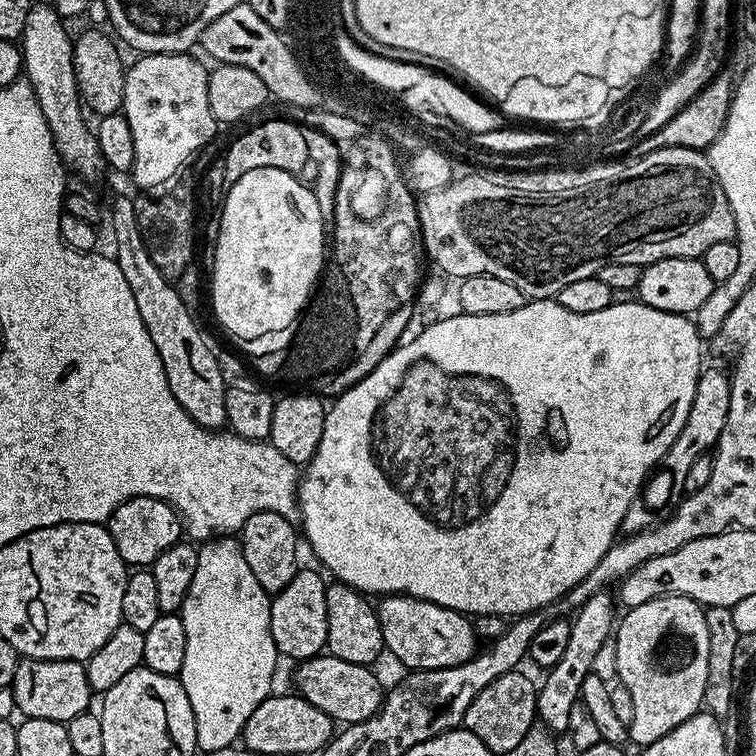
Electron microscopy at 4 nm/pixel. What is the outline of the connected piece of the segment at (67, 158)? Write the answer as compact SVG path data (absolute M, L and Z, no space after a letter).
M46 2L33 3L22 37L22 72L38 98L40 115L50 126L56 153L69 169L84 180L100 180L106 165L98 150L95 131L84 121L86 109L76 85L72 61L73 37L64 29L65 21Z

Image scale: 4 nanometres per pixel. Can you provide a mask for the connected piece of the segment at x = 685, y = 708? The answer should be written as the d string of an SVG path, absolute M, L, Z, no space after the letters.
M665 594L654 598L650 602L642 602L642 606L634 606L627 609L619 617L618 627L614 632L614 644L616 640L616 672L620 675L620 680L624 683L624 688L628 691L628 696L632 699L632 720L628 724L628 739L634 745L647 746L658 742L658 738L662 738L666 734L670 734L670 730L674 730L674 726L682 726L682 722L686 722L686 718L690 718L696 712L701 711L704 703L704 695L706 694L706 669L710 662L710 634L706 631L706 618L704 617L704 608L692 600L689 596L677 596L675 594Z

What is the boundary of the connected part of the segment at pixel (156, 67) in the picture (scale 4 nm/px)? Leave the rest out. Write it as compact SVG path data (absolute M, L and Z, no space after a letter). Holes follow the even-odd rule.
M153 52L141 55L136 59L140 60L134 61L133 64L131 61L124 73L124 106L122 111L126 122L130 122L130 130L134 134L134 154L136 157L132 172L136 174L148 172L148 184L152 187L149 189L156 190L167 185L177 171L185 167L184 160L191 161L200 149L217 139L215 136L218 121L210 110L209 69L203 68L192 57L192 54ZM168 144L180 144L180 152Z

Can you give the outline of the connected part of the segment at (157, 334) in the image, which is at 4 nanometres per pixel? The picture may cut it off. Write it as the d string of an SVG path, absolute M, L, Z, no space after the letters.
M124 196L118 197L112 204L112 236L116 239L115 262L126 282L130 282L130 294L134 294L134 303L138 306L138 314L142 314L150 342L158 346L158 358L162 358L170 390L174 398L178 398L178 406L182 406L182 410L186 410L186 414L190 414L190 418L203 428L223 429L226 424L226 372L221 357L212 353L207 338L200 333L192 317L193 313L182 302L175 283L167 280L158 266L150 262L150 254L144 249L142 234L138 230L136 205Z

